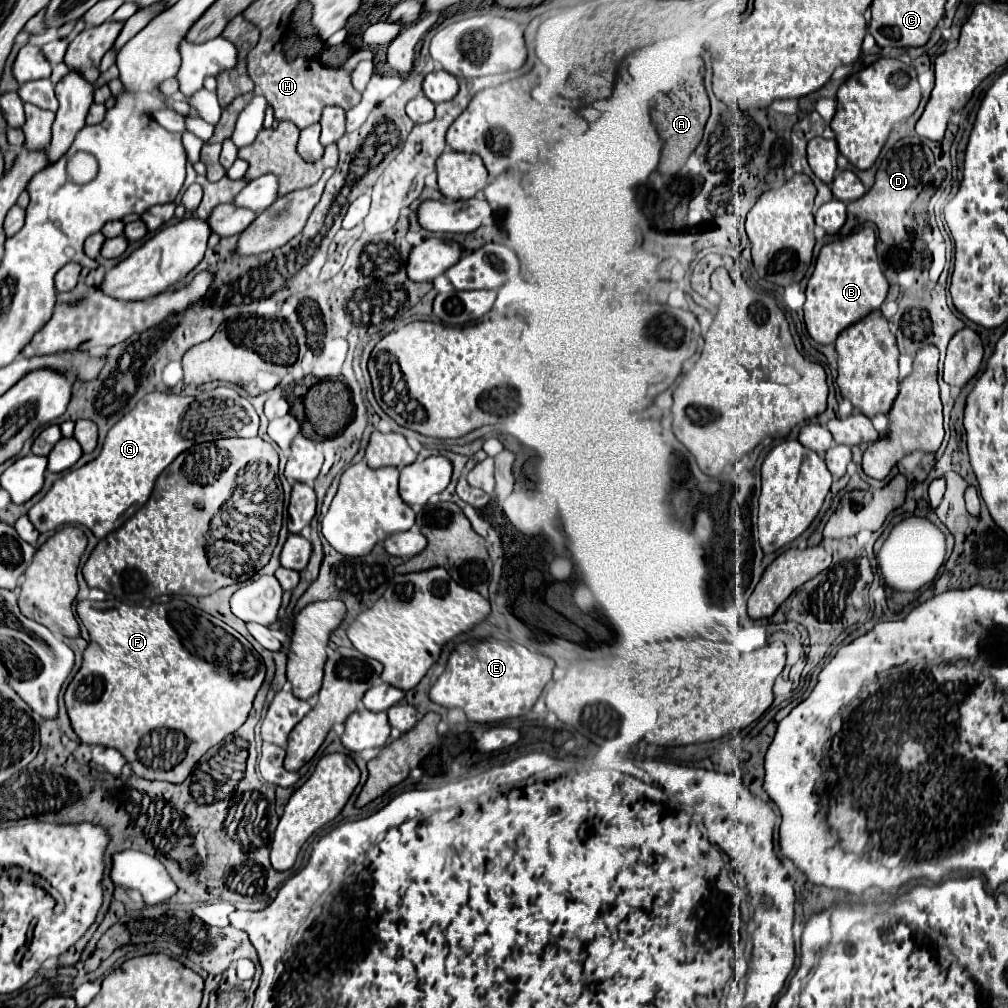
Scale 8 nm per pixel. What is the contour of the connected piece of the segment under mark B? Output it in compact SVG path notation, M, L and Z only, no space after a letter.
M868 226L822 246L814 264L814 272L806 286L804 304L804 322L808 334L818 344L832 344L844 328L858 322L864 314L880 308L880 304L884 302L889 283L886 282L874 246L876 234Z

